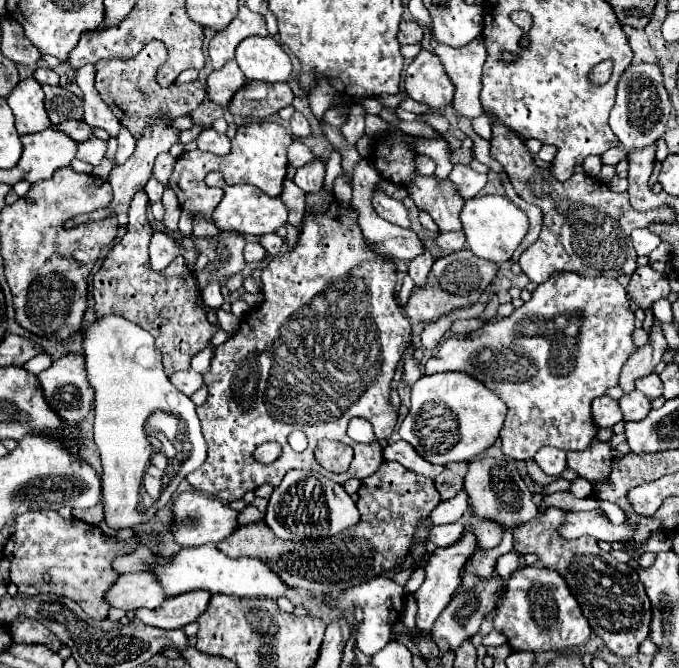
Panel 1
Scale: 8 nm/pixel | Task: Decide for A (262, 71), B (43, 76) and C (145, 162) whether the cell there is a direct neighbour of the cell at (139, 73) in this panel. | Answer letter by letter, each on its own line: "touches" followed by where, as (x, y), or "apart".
A: apart
B: apart
C: touches (151, 117)

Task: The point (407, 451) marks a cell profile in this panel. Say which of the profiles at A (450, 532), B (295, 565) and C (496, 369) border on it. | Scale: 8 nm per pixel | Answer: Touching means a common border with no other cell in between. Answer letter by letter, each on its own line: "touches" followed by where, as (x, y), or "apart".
A: apart
B: touches (409, 469)
C: apart

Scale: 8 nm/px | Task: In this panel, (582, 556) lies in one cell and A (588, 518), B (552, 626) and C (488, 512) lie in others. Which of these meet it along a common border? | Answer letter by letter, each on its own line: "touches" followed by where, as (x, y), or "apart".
A: touches (574, 538)
B: touches (571, 592)
C: touches (525, 522)

